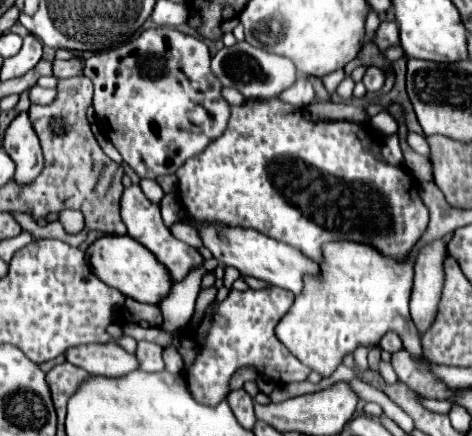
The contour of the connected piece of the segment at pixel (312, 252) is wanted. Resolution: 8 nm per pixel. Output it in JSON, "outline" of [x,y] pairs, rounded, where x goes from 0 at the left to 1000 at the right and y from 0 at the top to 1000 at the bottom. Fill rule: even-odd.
{"outline":[[[589,225],[576,229],[521,229],[513,243],[492,243],[492,266],[487,280],[475,298],[475,307],[466,317],[458,317],[436,349],[428,349],[424,358],[403,362],[386,385],[377,404],[377,436],[381,436],[381,459],[390,463],[398,491],[415,505],[441,505],[441,509],[470,509],[479,518],[513,518],[513,523],[538,523],[564,541],[576,541],[581,550],[606,555],[614,564],[636,569],[648,587],[657,587],[661,596],[678,601],[678,569],[686,555],[699,550],[750,550],[750,555],[767,555],[767,560],[784,560],[797,573],[805,573],[809,583],[835,587],[843,596],[852,596],[856,587],[864,587],[864,578],[873,573],[873,560],[886,555],[886,546],[894,541],[894,532],[907,518],[907,482],[890,459],[886,445],[886,417],[877,413],[877,404],[869,394],[860,394],[860,385],[843,385],[843,381],[822,381],[801,362],[801,326],[792,326],[788,307],[780,303],[780,294],[771,284],[754,284],[754,280],[661,280],[653,275],[636,248],[623,248],[614,239],[602,239]]]}

